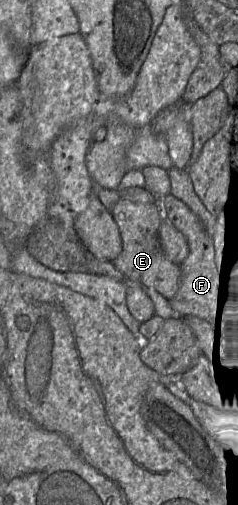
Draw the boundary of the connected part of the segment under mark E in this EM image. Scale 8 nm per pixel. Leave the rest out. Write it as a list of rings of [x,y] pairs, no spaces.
[[[120,195],[120,199],[111,209],[111,215],[122,238],[122,251],[113,261],[114,267],[128,279],[126,281],[153,288],[166,300],[172,300],[179,289],[182,270],[162,250],[159,240],[159,228],[163,219],[161,207],[157,203],[140,203]]]

